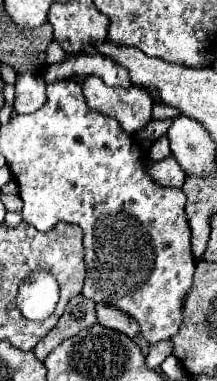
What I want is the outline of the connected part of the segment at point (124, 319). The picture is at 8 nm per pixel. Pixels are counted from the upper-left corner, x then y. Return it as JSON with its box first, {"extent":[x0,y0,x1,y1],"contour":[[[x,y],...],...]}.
{"extent":[96,305,140,339],"contour":[[[96,305],[96,315],[98,315],[98,323],[104,327],[122,331],[132,339],[136,339],[140,335],[140,327],[138,327],[136,319],[132,319],[130,315],[126,315],[120,309],[114,309],[108,305]]]}

